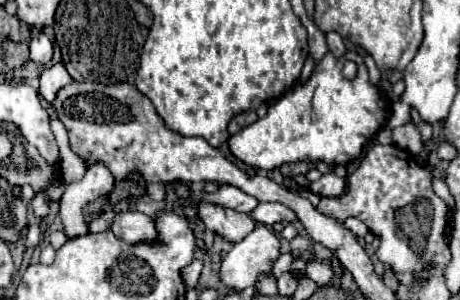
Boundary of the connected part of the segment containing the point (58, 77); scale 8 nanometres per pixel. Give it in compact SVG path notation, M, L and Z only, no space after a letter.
M57 62L57 64L51 64L49 70L43 70L39 80L41 80L41 90L39 90L41 96L43 96L45 100L53 100L55 94L57 94L63 86L67 86L67 84L71 82L71 76L67 74L65 66L63 66L61 62Z

